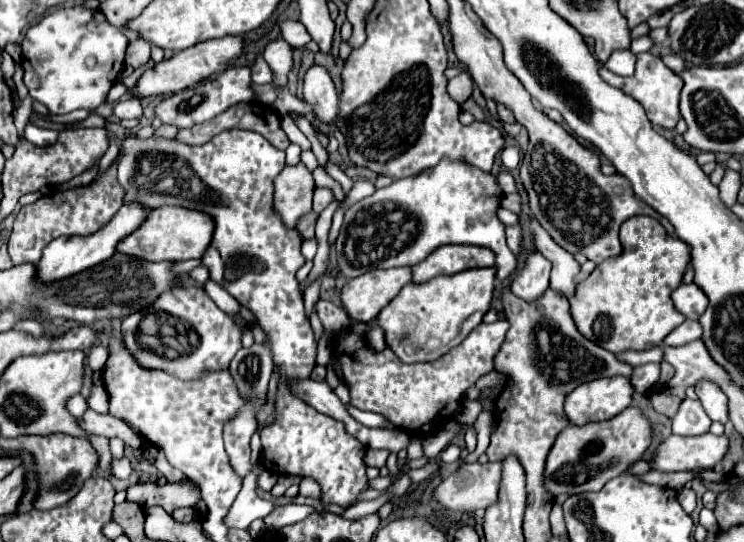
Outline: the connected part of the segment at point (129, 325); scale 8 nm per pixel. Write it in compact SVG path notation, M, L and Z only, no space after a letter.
M138 311L138 313L134 313L134 315L130 315L130 317L126 317L122 321L122 337L124 337L126 347L132 353L134 353L134 335L136 335L136 329L138 329L138 325L140 325L142 319L144 319L144 311Z

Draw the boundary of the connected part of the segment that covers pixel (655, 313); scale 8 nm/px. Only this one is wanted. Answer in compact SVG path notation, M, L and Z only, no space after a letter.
M646 215L632 217L622 225L620 243L622 243L622 253L618 257L606 259L582 283L578 283L574 297L570 297L570 313L578 331L586 339L594 341L596 345L602 345L612 353L622 353L628 349L634 351L652 349L660 345L664 337L678 325L682 325L686 319L682 313L674 309L670 295L682 283L682 275L690 261L690 253L684 241L670 237L666 229L658 225L656 219L650 219Z

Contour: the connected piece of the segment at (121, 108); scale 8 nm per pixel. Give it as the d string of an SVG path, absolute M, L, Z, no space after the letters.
M122 99L114 105L114 115L118 119L142 119L144 111L138 99Z

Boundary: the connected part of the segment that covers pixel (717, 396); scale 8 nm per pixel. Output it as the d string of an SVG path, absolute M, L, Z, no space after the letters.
M700 381L698 383L698 397L700 403L706 411L706 415L712 421L726 423L728 421L728 397L710 381Z

